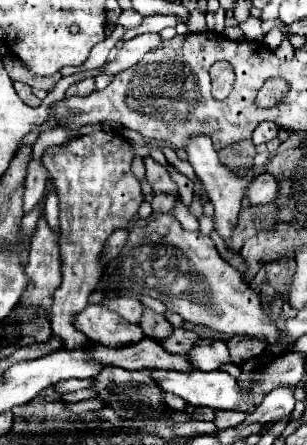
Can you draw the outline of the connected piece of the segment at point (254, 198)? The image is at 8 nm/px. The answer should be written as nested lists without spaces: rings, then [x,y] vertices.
[[[269,172],[259,174],[257,178],[253,178],[249,182],[249,188],[247,188],[249,202],[253,206],[257,206],[257,204],[269,204],[269,202],[273,202],[277,198],[277,190],[279,190],[279,184],[277,184],[275,176],[271,176]]]

